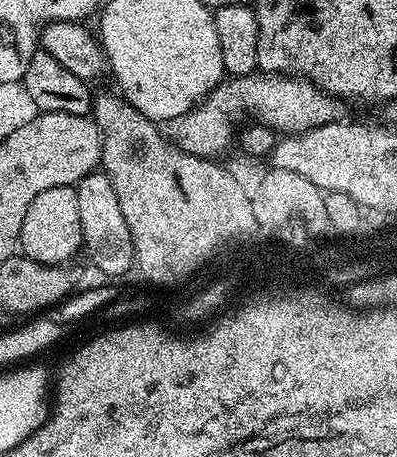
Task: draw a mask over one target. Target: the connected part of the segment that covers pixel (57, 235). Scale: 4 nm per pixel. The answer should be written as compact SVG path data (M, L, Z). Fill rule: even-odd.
M71 186L47 188L47 192L39 192L35 200L27 208L27 216L23 216L23 228L19 250L22 255L45 266L64 266L72 263L77 250L82 249L81 225L79 224L79 196Z

